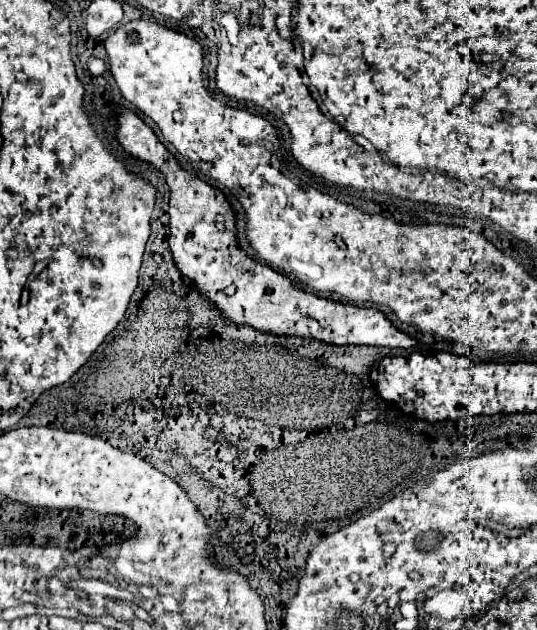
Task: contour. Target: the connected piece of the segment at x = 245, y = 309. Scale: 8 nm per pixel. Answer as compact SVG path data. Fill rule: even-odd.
M121 108L119 124L121 126L117 138L125 152L139 160L151 162L167 178L170 188L169 246L179 272L191 278L197 284L199 292L207 296L213 304L217 304L217 308L227 320L235 324L249 324L263 332L317 338L329 344L369 344L405 350L419 346L417 340L397 330L391 320L383 316L383 312L307 294L295 288L289 278L285 278L271 266L255 262L239 248L235 236L235 210L231 208L225 194L219 188L209 186L191 172L183 170L175 156L159 142L155 132L135 112ZM215 222L225 224L225 228L219 230ZM229 288L233 288L233 294L229 294Z

